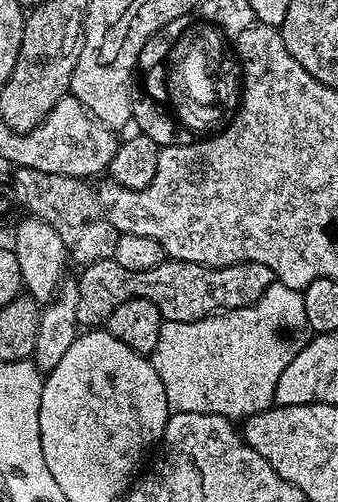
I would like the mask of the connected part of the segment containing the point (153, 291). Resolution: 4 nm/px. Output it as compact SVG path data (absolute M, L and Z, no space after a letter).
M112 258L84 267L77 278L79 288L78 327L101 328L108 323L111 312L123 304L123 300L146 298L159 308L166 322L194 322L209 318L222 310L234 310L255 304L263 292L275 281L267 264L236 262L230 266L200 266L190 262L166 260L147 272L127 272L119 268Z

